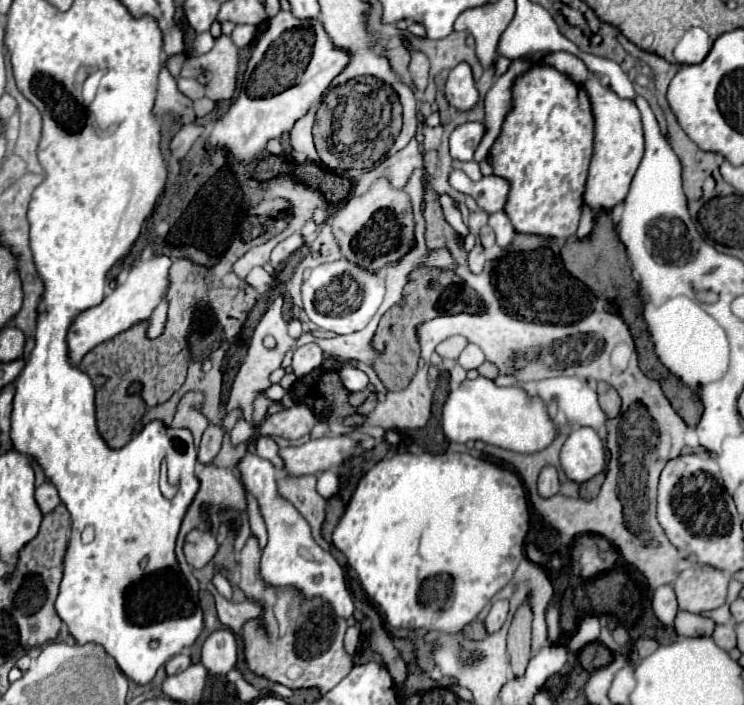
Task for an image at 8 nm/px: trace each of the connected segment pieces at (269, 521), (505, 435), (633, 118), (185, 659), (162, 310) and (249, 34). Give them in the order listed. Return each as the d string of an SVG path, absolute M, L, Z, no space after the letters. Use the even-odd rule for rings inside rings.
M247 452L239 460L239 474L241 474L243 486L247 486L247 490L257 498L261 516L263 516L263 520L267 524L267 532L269 532L269 542L261 556L263 582L271 588L291 586L291 588L299 590L305 600L321 598L327 604L331 604L331 608L337 616L347 620L353 614L353 600L345 586L345 570L337 564L337 560L329 552L321 550L315 544L309 524L295 510L295 506L291 506L287 500L283 500L277 494L273 464L269 460L261 460L253 452Z
M483 376L475 380L463 380L447 394L441 410L441 430L449 442L465 444L469 440L481 440L485 444L521 454L533 454L547 448L557 434L543 400L517 386L499 388L493 380Z
M595 76L589 78L583 86L591 98L595 116L595 150L589 166L585 202L595 210L611 210L615 204L625 200L633 174L644 154L641 114L633 100L621 100L611 88L601 86L601 82Z
M183 652L183 654L173 656L173 658L165 664L165 670L167 670L167 674L169 674L169 676L173 676L173 674L177 674L177 672L185 670L187 666L191 666L191 658L189 658L189 654L187 654L187 652Z
M161 300L159 306L153 310L153 314L149 316L149 320L147 320L147 336L149 336L149 340L155 340L165 330L167 308L169 308L169 302L167 300Z
M235 26L235 30L233 30L231 38L233 38L233 40L243 40L243 48L245 48L247 44L251 44L251 42L253 42L255 32L257 32L257 28L255 28L255 26Z

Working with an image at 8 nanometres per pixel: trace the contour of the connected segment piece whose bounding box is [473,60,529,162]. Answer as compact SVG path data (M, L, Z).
M513 60L509 70L503 76L499 76L495 80L493 88L487 92L487 96L485 96L485 128L487 130L485 130L485 136L483 136L481 144L475 150L475 156L473 156L475 162L481 162L483 158L487 158L489 148L495 142L495 138L499 136L501 124L503 124L507 112L511 110L511 86L513 86L513 80L517 76L521 76L527 68L529 68L527 62Z

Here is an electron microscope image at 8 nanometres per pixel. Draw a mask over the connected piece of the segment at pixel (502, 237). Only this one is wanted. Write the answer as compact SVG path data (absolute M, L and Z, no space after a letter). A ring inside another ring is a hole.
M495 212L495 214L489 214L489 222L487 222L493 230L495 230L495 236L497 236L497 244L501 248L507 248L515 236L515 228L511 226L509 218L505 212Z

